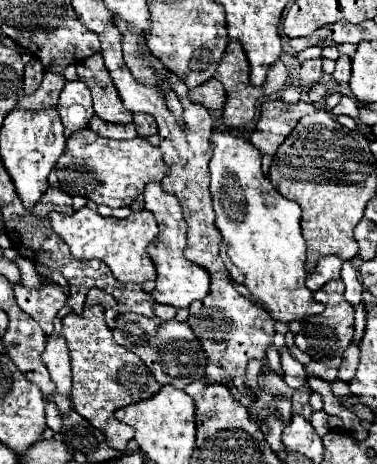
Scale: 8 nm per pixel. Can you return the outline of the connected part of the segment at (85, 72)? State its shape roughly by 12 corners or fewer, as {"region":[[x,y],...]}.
{"region":[[100,52],[78,64],[94,112],[104,122],[132,122]]}

